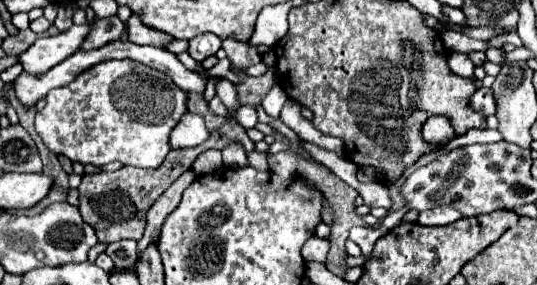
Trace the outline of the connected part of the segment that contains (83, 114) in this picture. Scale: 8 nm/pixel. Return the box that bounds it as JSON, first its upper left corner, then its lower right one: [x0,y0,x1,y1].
[35,60,187,168]

